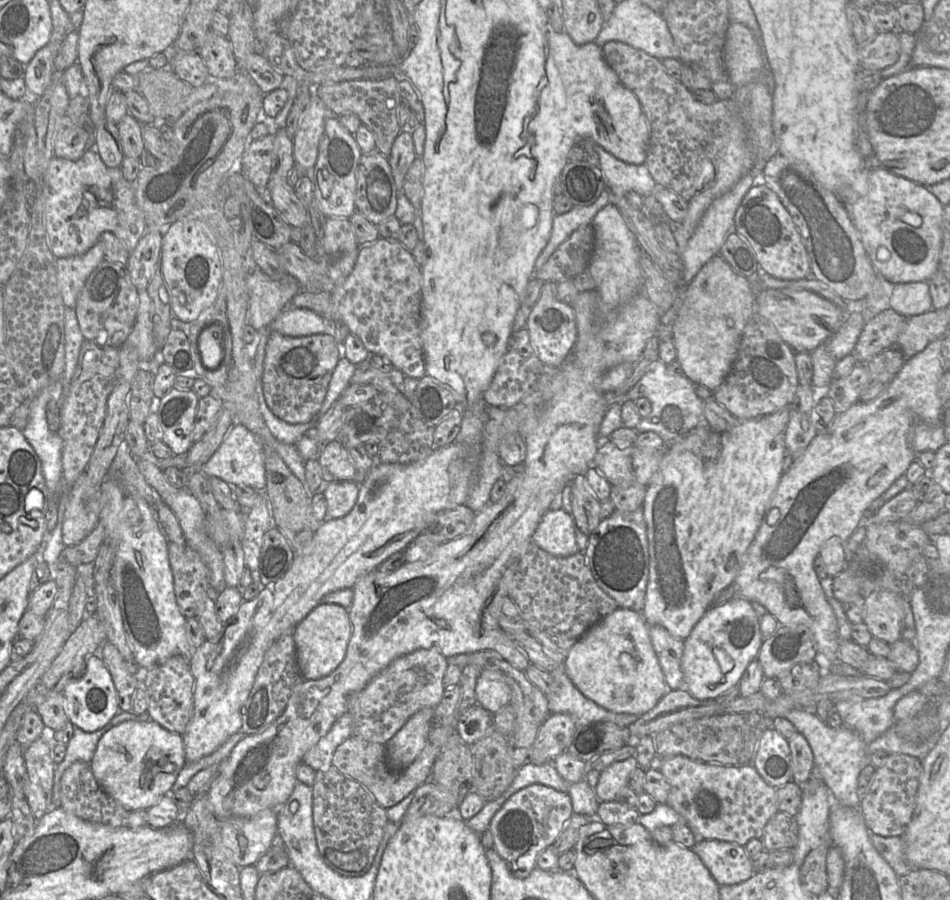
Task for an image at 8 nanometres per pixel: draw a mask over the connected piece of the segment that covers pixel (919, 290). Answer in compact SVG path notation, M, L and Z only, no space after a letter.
M927 281L893 284L889 308L912 317L932 310L932 300Z

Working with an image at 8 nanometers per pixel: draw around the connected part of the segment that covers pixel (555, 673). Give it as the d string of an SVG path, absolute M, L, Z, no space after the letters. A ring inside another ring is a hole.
M564 663L553 670L551 675L553 685L545 695L550 713L568 714L576 726L592 722L612 722L620 727L628 727L638 720L637 715L611 712L585 697L566 674Z

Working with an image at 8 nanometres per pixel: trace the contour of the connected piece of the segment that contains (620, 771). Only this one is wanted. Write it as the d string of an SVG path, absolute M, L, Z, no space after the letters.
M631 757L615 762L601 771L595 788L599 801L613 801L619 791L628 786L631 774L637 767L637 759Z

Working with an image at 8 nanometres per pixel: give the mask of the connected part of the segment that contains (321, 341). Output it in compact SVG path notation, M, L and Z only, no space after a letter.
M273 331L266 345L262 376L264 397L271 412L288 424L309 422L324 402L333 371L342 358L341 351L331 335L290 337Z

